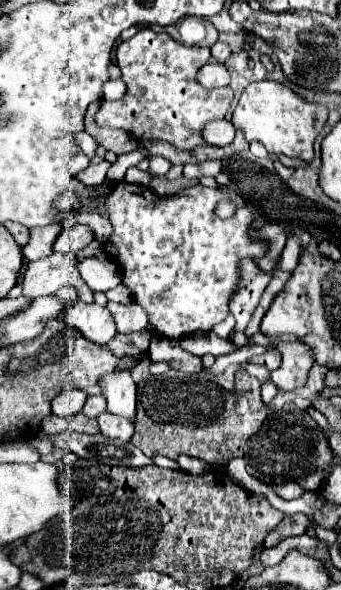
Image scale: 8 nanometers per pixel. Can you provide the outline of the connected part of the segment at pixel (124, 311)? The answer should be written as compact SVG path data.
M108 300L106 308L112 312L112 316L116 320L116 326L118 326L118 332L122 332L122 334L130 334L130 332L148 328L146 312L138 304L124 306L124 304L116 304L116 302Z

